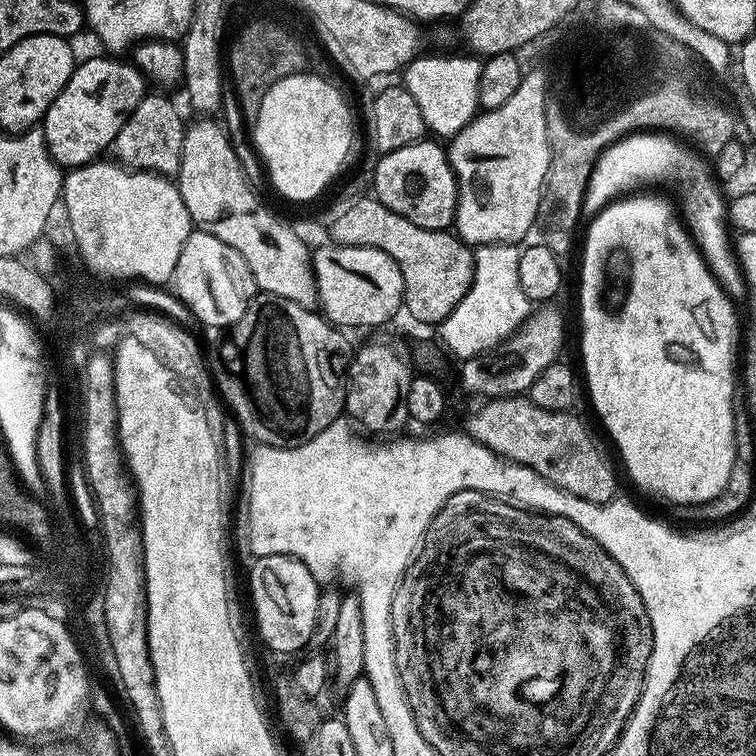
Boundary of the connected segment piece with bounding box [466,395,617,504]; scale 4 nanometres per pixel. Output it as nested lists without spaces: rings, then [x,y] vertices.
[[[500,396],[497,400],[484,400],[481,408],[468,420],[467,435],[473,436],[479,444],[486,446],[503,460],[513,460],[529,472],[537,472],[541,480],[550,482],[578,498],[586,498],[586,502],[606,504],[617,495],[616,476],[610,465],[604,461],[602,453],[596,449],[590,433],[584,424],[571,411],[555,412],[542,410],[542,406],[534,406],[534,402],[519,396]]]

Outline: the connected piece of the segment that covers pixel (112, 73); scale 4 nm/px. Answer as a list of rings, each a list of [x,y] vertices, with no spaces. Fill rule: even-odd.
[[[112,54],[103,55],[92,56],[89,60],[81,59],[77,63],[70,74],[70,82],[62,86],[58,98],[54,98],[54,102],[46,110],[42,121],[49,154],[57,164],[68,170],[80,168],[84,164],[90,164],[93,160],[103,157],[107,153],[104,151],[107,148],[109,151],[115,145],[118,130],[126,126],[130,114],[134,114],[138,102],[142,102],[146,95],[146,89],[144,89],[146,77],[135,64]]]

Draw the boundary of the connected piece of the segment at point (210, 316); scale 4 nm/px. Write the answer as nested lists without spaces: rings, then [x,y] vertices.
[[[193,230],[186,238],[178,254],[178,266],[174,266],[170,288],[202,323],[223,330],[237,324],[258,295],[254,274],[250,274],[246,258],[242,258],[238,250],[226,246],[222,238],[214,238],[214,234],[199,230]]]

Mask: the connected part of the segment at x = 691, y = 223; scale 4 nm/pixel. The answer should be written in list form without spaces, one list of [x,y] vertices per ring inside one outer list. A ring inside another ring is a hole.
[[[641,130],[605,148],[596,160],[592,177],[584,185],[583,215],[591,218],[605,204],[610,204],[625,194],[647,189],[644,188],[647,184],[669,184],[676,191],[675,199],[678,201],[679,211],[701,256],[708,263],[708,269],[733,302],[740,302],[742,298],[744,300],[750,289],[744,280],[740,263],[736,260],[730,236],[728,240],[730,225],[726,219],[726,196],[723,196],[725,193],[714,175],[709,157],[681,137],[667,130]]]

